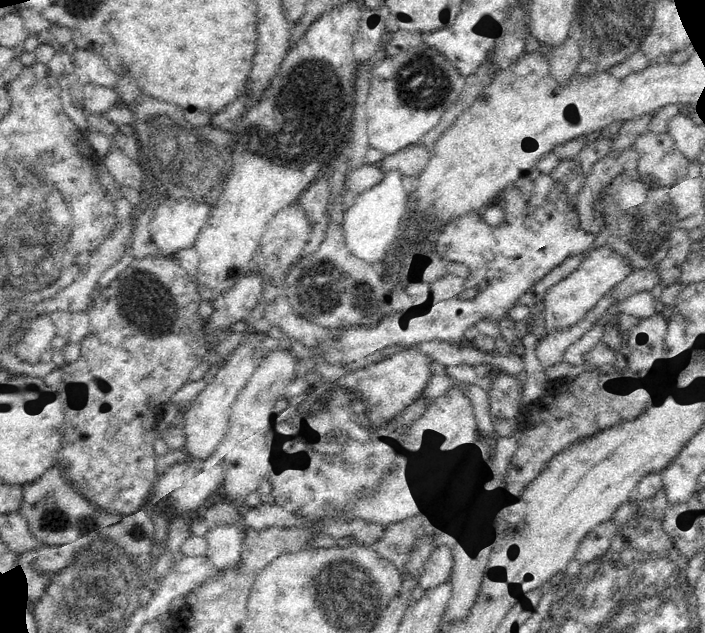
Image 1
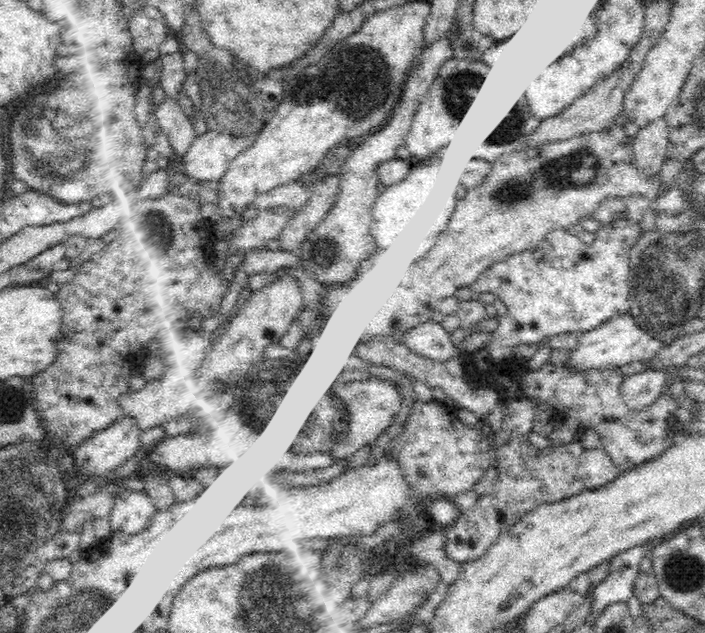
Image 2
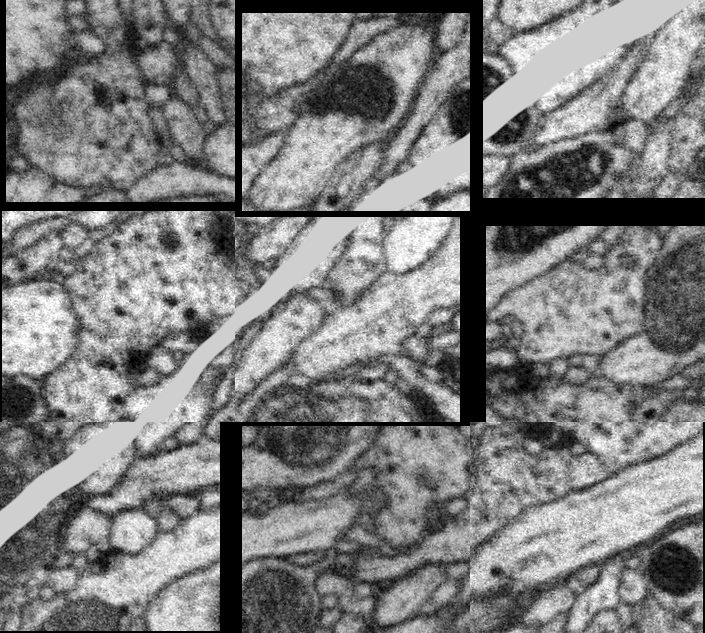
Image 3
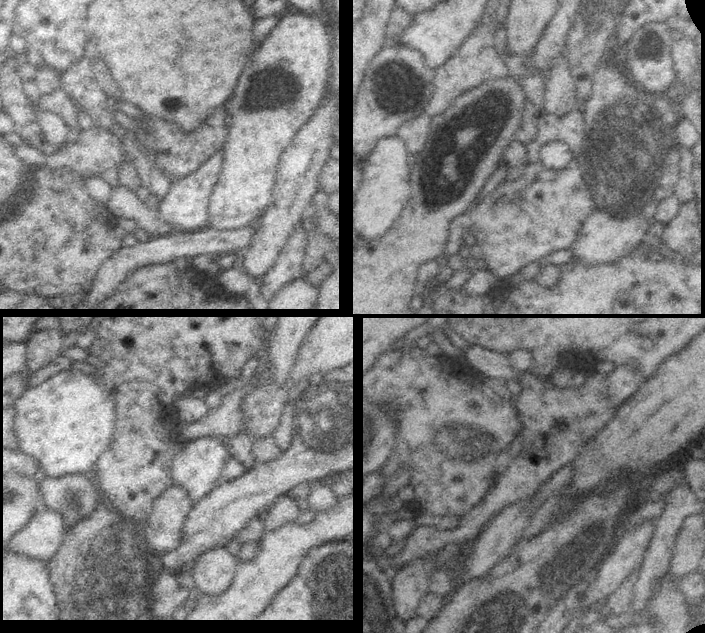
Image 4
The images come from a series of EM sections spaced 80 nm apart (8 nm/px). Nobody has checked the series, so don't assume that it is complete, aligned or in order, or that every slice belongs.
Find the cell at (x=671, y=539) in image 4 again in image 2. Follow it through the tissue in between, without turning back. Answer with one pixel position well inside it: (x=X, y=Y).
(x=623, y=569)

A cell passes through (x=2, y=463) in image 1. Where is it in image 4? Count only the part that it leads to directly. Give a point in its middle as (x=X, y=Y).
(x=64, y=423)

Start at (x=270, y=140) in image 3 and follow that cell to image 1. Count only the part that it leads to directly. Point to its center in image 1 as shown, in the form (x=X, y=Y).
(x=176, y=226)

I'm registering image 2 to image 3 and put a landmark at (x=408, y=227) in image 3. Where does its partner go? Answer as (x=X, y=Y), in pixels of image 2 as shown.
(x=397, y=198)

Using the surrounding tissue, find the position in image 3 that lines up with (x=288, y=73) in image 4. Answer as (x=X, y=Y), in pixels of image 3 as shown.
(x=377, y=79)

